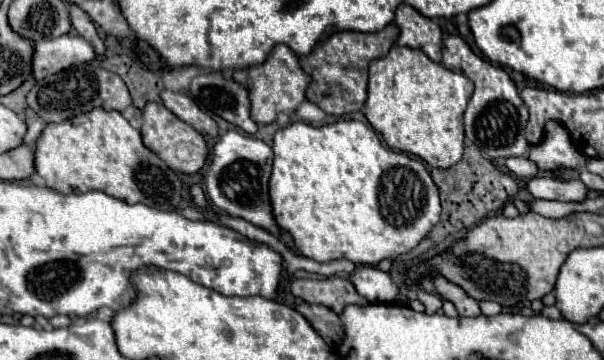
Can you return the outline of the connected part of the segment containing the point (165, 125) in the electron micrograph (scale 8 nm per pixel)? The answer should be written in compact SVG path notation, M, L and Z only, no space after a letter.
M150 101L142 109L142 141L170 169L176 169L180 173L196 173L202 169L202 165L208 159L208 147L206 147L204 137L194 127L190 127L188 123L178 119L172 111L168 111L162 103Z

